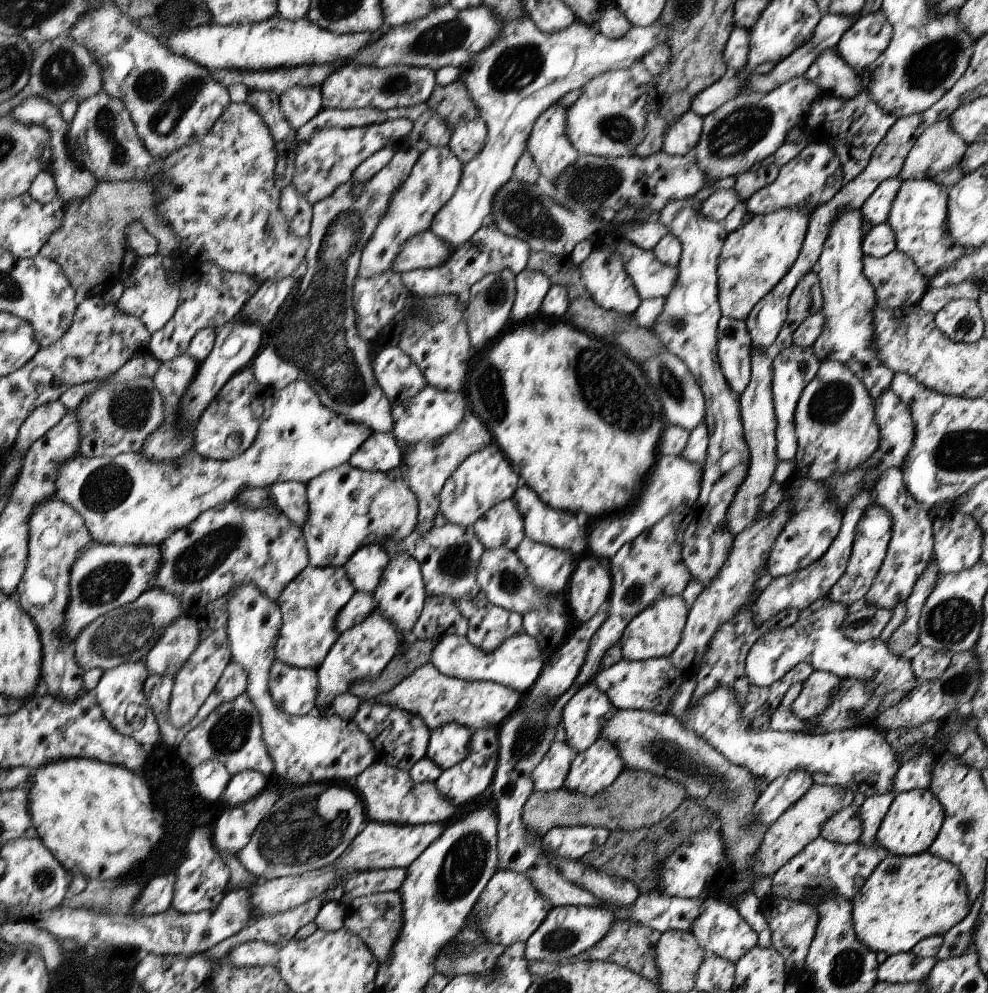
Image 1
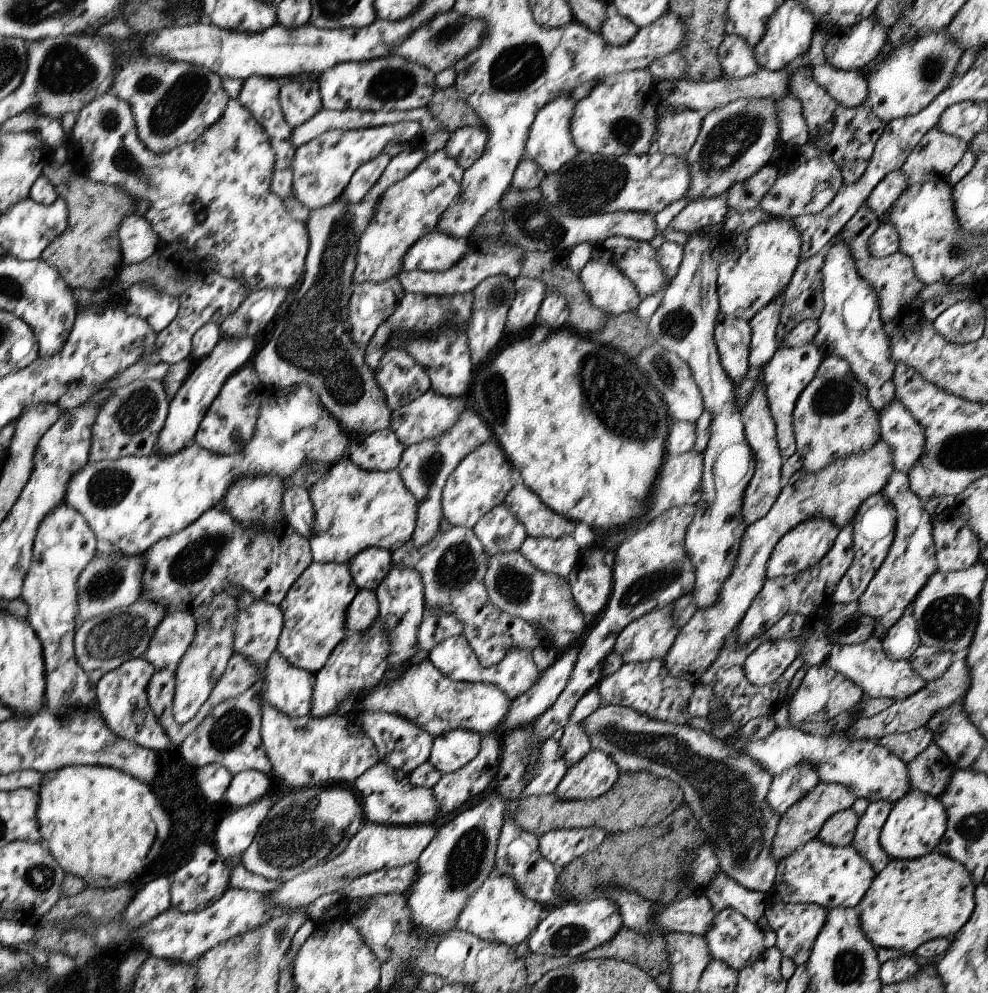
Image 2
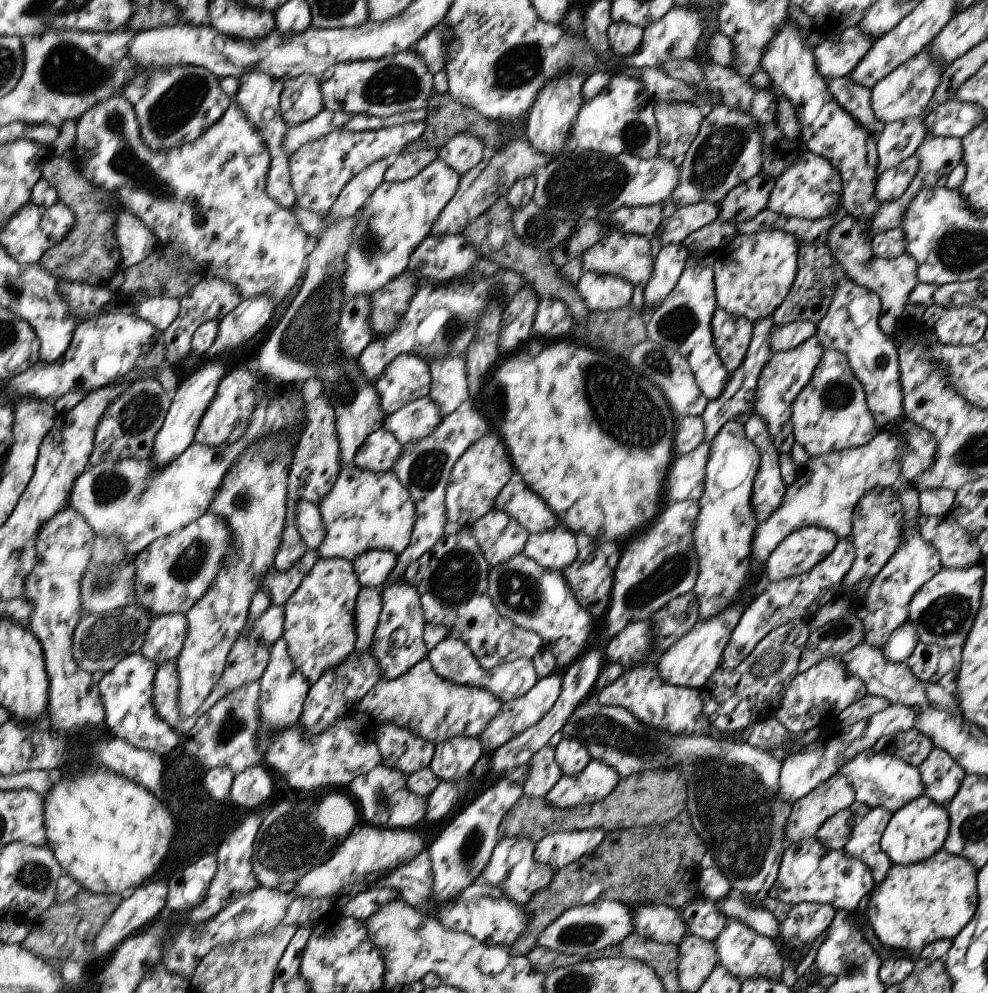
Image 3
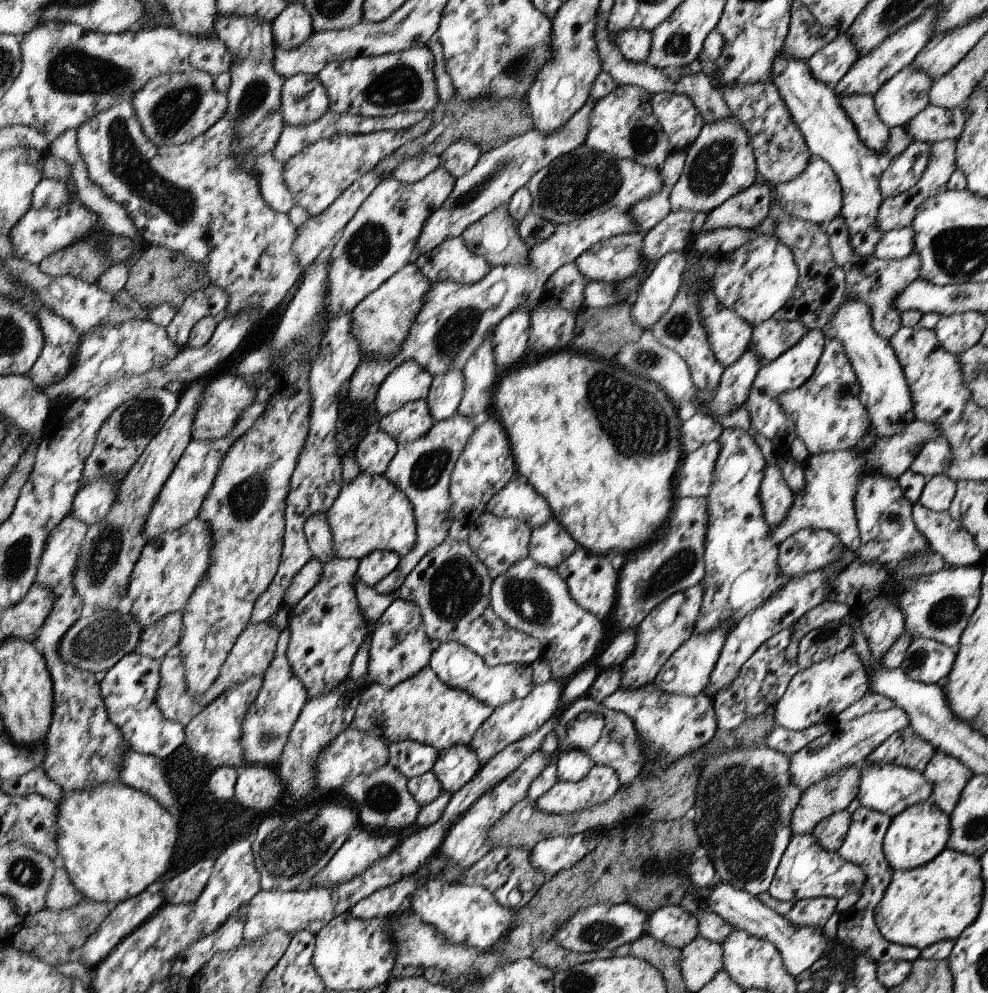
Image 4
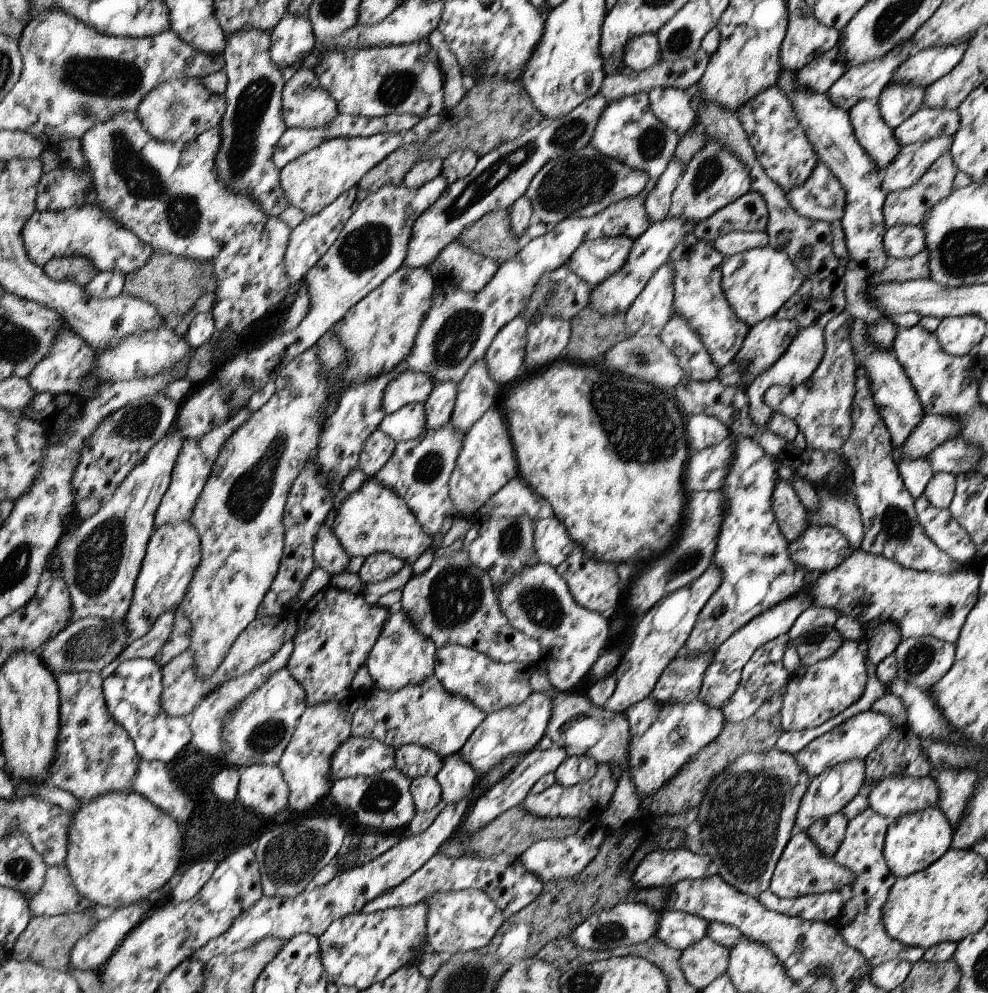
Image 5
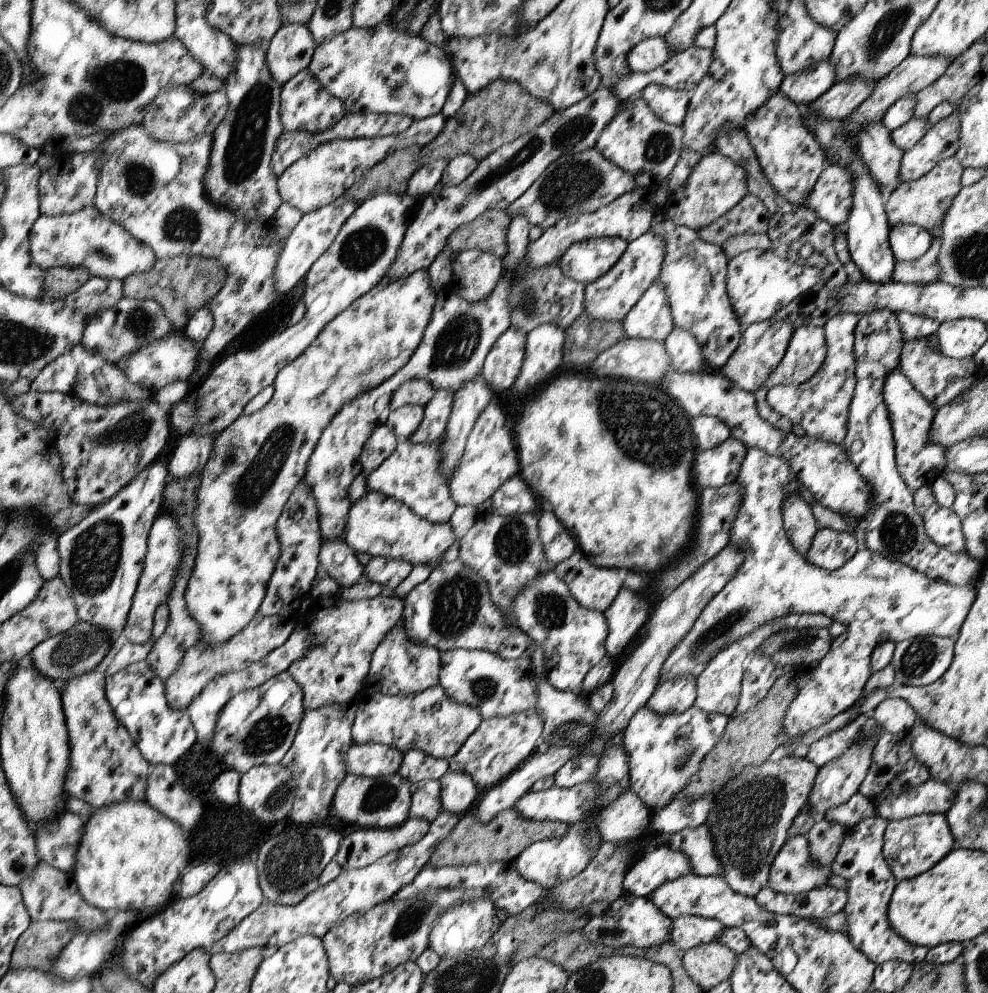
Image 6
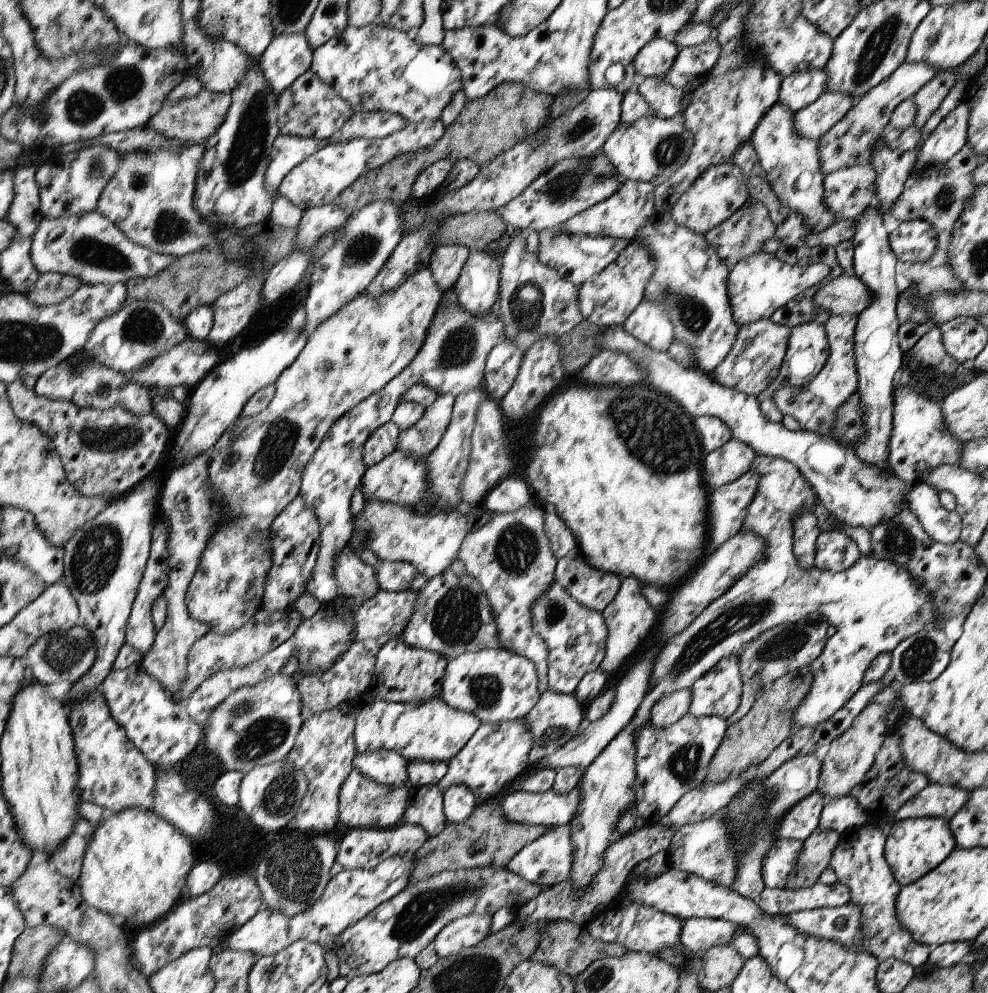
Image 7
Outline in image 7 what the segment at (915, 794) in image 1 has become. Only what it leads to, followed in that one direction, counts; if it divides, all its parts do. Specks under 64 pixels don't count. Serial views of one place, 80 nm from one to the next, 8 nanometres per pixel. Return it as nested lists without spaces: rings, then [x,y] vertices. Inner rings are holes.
[[[914,818],[892,821],[885,836],[884,858],[898,885],[906,886],[931,872],[936,866],[940,866],[955,849],[957,849],[956,842],[948,820],[944,818]]]

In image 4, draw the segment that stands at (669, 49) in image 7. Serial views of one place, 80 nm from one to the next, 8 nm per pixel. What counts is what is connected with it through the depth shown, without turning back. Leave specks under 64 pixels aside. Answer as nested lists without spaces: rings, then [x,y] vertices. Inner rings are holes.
[[[638,29],[622,31],[613,40],[626,60],[634,64],[644,63],[649,57],[653,36],[651,32]]]

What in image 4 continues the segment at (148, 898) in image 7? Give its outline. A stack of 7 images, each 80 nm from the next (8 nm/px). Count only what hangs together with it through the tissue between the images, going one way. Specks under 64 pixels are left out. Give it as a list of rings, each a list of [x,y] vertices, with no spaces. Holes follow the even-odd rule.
[[[112,782],[100,784],[89,791],[65,794],[58,806],[58,853],[63,858],[72,884],[82,896],[97,903],[115,905],[143,893],[154,880],[160,880],[168,872],[178,838],[178,822],[152,795],[124,782]]]

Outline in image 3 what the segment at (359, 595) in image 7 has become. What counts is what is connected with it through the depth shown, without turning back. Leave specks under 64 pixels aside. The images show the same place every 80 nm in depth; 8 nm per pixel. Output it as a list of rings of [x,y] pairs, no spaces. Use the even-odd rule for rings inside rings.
[[[299,501],[296,514],[297,529],[302,540],[307,544],[308,549],[318,552],[327,533],[319,508],[311,502]]]

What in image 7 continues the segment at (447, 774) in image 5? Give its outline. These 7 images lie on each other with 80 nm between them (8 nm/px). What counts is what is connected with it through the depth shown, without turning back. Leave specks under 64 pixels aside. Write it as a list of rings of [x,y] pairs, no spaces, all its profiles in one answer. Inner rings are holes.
[[[462,784],[450,786],[443,793],[443,812],[449,823],[464,824],[474,813],[478,803],[476,794]]]

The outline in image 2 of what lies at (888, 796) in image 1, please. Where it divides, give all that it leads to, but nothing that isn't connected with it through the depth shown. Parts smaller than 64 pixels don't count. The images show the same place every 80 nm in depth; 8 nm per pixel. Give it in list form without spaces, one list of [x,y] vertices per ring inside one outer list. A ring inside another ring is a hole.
[[[889,801],[869,802],[865,814],[859,818],[854,838],[850,844],[871,864],[873,875],[884,870],[890,860],[879,838],[892,807]]]

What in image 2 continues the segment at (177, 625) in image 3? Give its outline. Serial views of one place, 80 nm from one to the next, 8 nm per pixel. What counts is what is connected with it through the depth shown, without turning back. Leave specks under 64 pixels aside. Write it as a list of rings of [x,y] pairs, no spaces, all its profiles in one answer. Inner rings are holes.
[[[168,611],[163,622],[156,628],[155,634],[146,650],[144,656],[146,660],[154,666],[156,671],[166,669],[174,672],[178,663],[182,660],[186,649],[193,641],[197,622],[192,612],[188,611]]]

